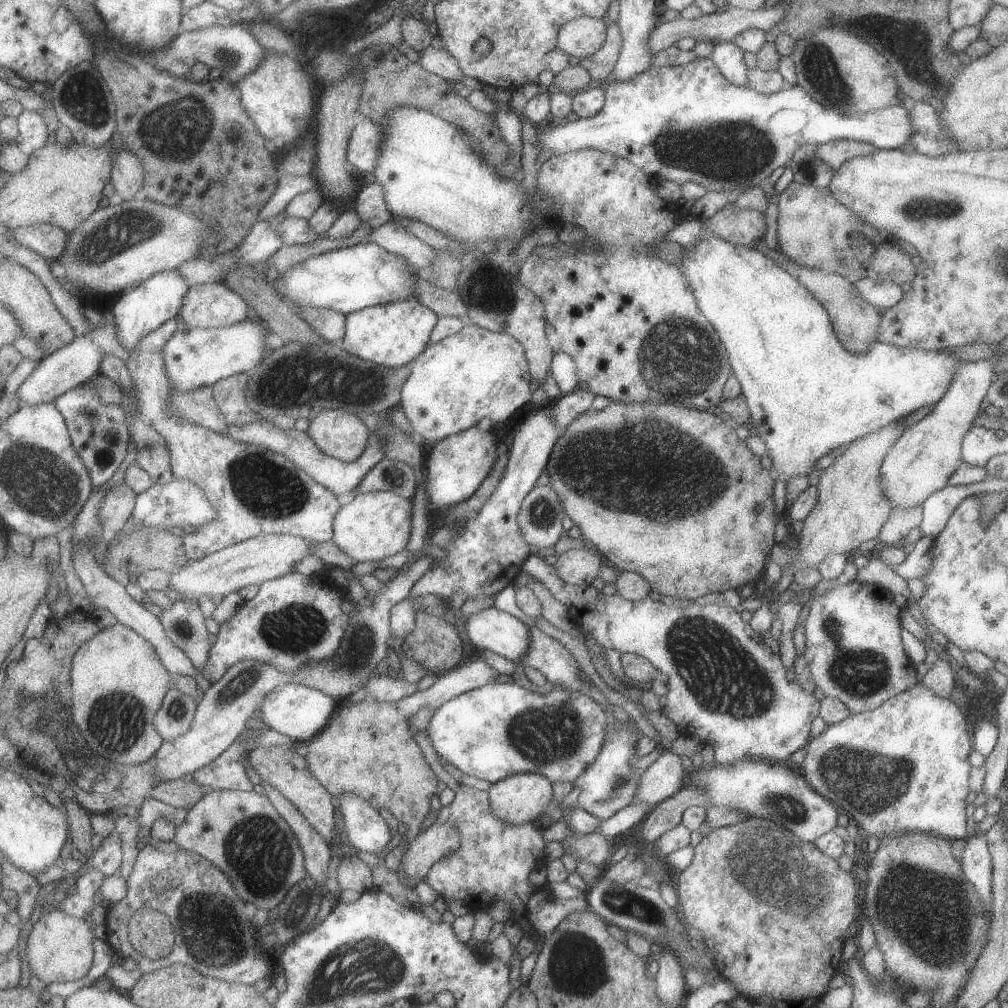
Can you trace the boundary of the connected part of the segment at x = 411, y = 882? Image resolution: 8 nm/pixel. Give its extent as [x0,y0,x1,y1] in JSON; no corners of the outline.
[403,822,461,890]

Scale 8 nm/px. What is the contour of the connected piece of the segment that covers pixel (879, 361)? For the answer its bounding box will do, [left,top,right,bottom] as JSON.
[677,230,963,483]

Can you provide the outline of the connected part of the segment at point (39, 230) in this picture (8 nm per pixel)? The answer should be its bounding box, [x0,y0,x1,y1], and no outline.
[11,224,69,262]

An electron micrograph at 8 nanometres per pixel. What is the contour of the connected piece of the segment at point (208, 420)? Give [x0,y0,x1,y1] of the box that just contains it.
[171,386,229,434]

